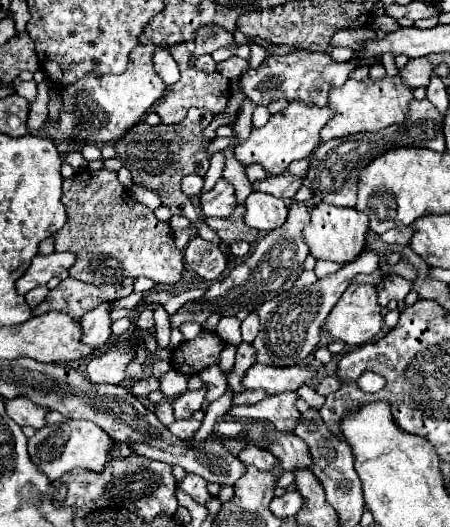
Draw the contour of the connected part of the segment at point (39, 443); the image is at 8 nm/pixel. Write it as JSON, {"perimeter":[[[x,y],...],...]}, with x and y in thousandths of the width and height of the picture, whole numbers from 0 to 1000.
{"perimeter":[[[144,799],[131,806],[100,806],[96,814],[78,818],[78,825],[64,833],[64,867],[82,882],[82,890],[109,909],[122,913],[140,898],[153,898],[162,890],[193,890],[193,894],[229,894],[233,879],[242,875],[238,856],[247,848],[251,833],[229,822],[216,806],[202,799]]]}

